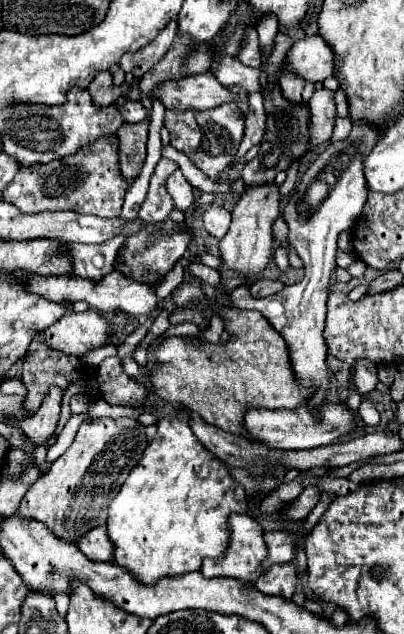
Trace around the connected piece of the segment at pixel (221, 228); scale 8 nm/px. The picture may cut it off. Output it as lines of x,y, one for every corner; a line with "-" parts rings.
212,204
212,206
206,210
206,214
204,214
204,226
206,226
206,230
208,230
212,236
216,236
218,240
224,238
226,230
230,228
230,212
228,212
226,208
222,208
222,206

